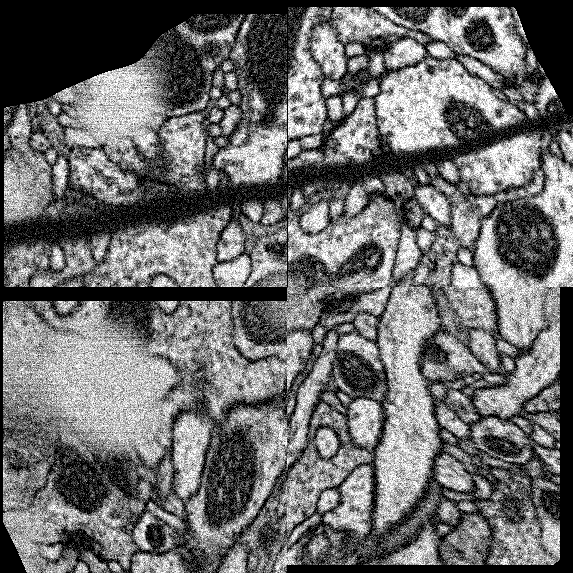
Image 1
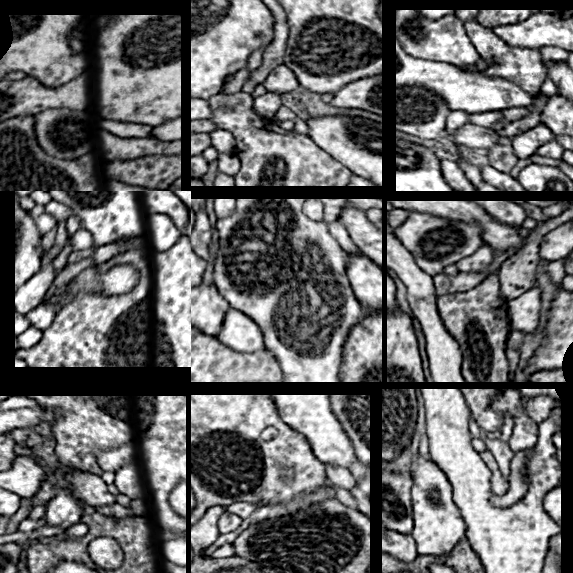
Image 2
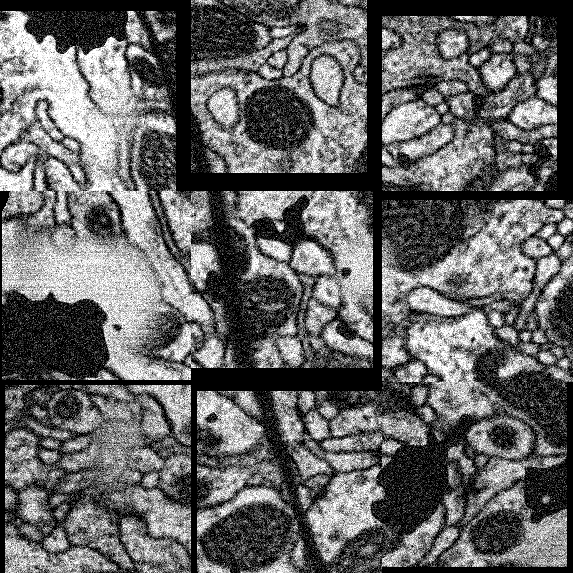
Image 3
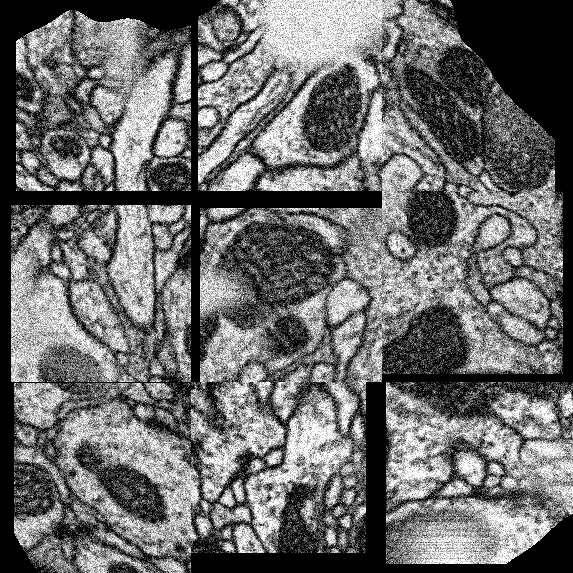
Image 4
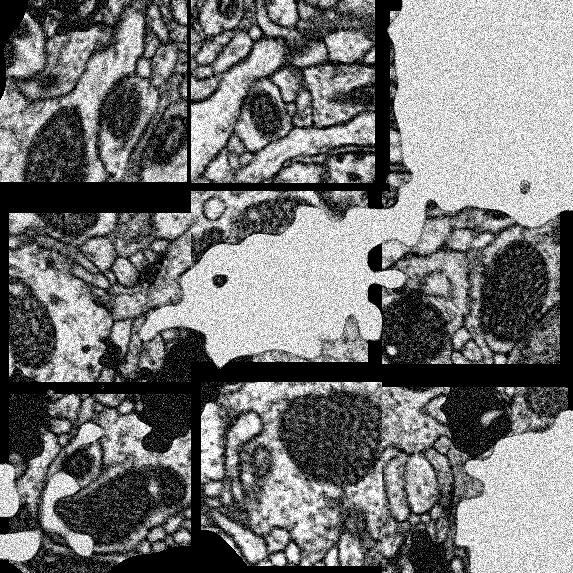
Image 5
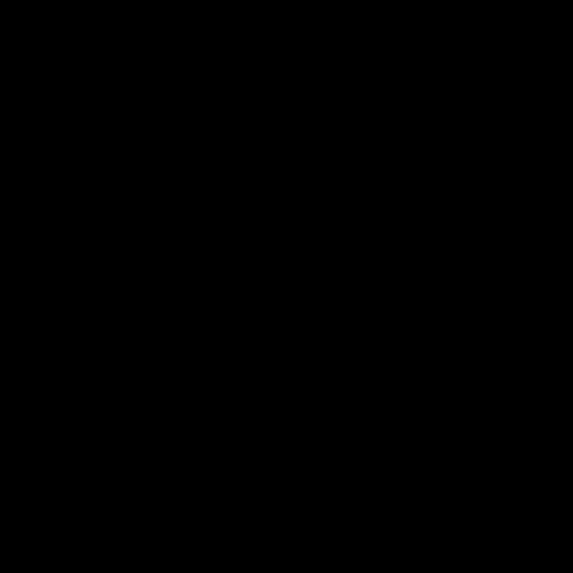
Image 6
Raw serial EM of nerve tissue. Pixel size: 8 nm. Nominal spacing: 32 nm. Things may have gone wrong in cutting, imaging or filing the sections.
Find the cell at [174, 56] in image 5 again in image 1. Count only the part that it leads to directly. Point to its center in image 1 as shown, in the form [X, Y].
[484, 348]

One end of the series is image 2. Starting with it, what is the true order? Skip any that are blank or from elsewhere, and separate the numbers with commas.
2, 5, 3, 4, 1

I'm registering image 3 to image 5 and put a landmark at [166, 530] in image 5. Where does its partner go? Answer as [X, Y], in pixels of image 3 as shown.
[541, 350]

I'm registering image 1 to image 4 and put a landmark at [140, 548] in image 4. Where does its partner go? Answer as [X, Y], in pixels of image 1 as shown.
[465, 67]

